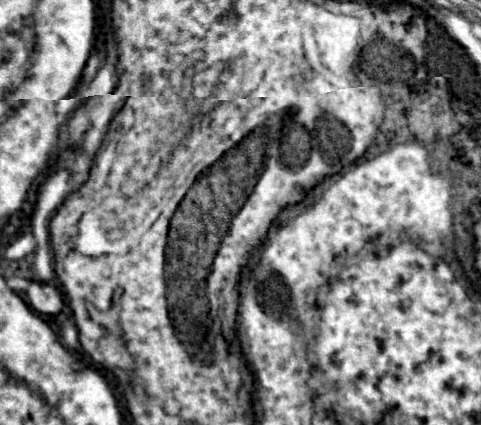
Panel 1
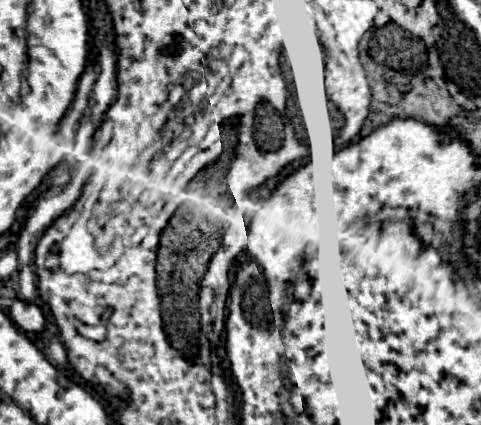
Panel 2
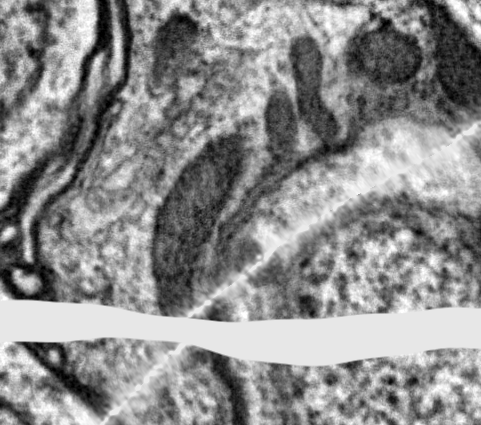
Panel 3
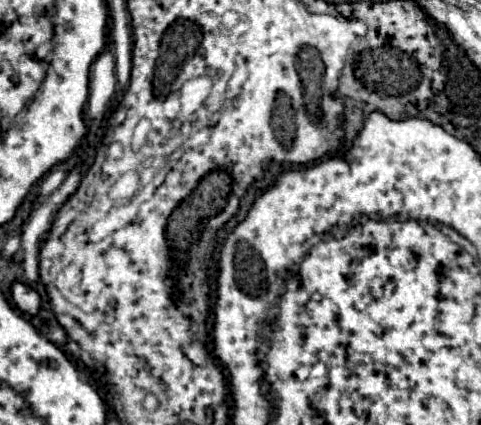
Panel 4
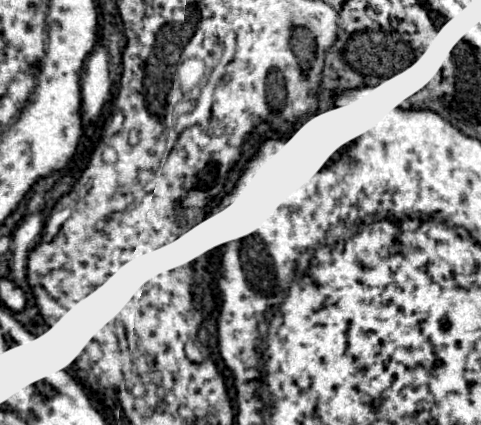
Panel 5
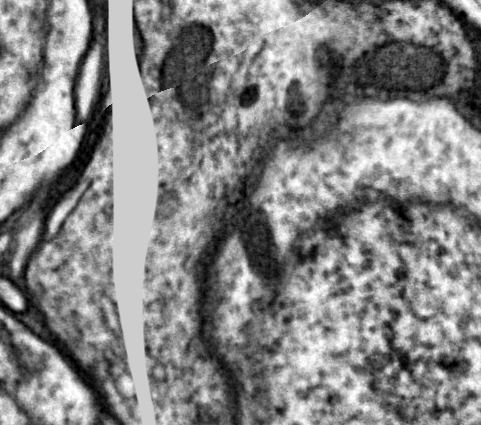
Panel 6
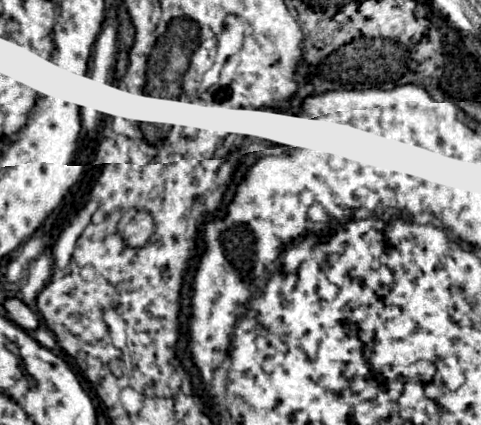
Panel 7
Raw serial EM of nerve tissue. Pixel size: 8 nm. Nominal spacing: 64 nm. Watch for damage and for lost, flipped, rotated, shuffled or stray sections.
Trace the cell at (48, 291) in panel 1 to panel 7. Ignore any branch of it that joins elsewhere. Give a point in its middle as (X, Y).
(21, 314)

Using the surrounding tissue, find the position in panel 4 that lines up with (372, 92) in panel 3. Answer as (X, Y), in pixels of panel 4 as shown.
(376, 103)

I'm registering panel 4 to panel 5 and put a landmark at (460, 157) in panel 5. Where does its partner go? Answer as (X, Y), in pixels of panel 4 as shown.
(450, 157)

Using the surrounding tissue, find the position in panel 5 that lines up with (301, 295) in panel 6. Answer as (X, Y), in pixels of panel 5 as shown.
(293, 305)

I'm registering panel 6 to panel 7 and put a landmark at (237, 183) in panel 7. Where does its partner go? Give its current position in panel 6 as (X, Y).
(252, 164)

